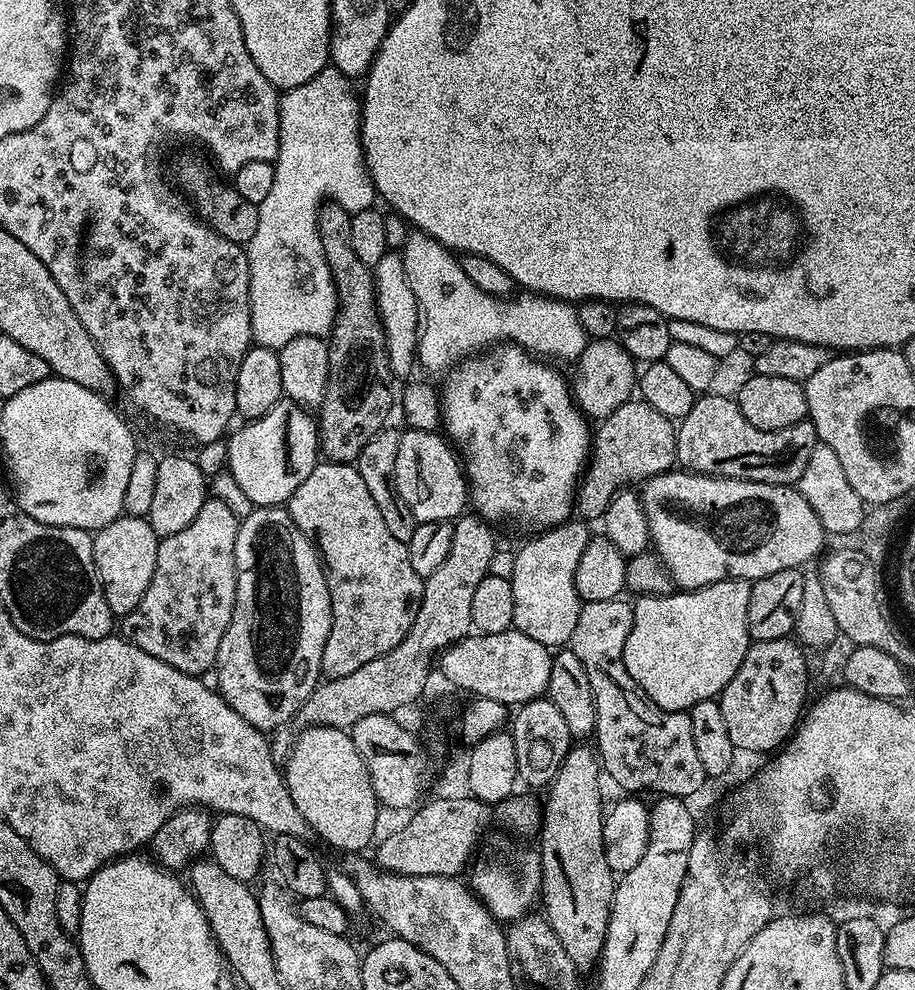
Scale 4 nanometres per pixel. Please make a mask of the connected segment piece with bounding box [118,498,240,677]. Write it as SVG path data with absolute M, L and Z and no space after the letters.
M209 498L186 530L163 537L150 590L142 594L136 609L119 621L124 639L146 650L146 654L162 658L174 670L199 677L211 673L236 601L234 542L239 529L234 510L226 502Z

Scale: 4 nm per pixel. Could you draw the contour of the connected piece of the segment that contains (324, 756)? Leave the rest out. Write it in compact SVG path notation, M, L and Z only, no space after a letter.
M321 724L303 729L299 735L293 739L288 759L282 765L294 806L310 822L313 833L330 847L341 848L344 854L363 853L364 847L373 843L378 805L374 786L370 786L370 774L351 735L343 728L327 728Z

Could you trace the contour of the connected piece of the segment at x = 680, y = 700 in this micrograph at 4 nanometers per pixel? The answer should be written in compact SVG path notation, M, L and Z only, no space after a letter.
M730 579L707 584L701 588L673 590L668 596L641 596L632 604L634 626L630 626L630 638L626 638L626 646L624 647L624 665L630 674L630 678L634 678L634 682L642 691L644 691L644 695L655 702L662 711L687 712L689 708L693 708L698 702L717 699L730 682L730 678L734 678L734 674L738 674L738 666L742 666L742 658L746 658L750 643L746 610L750 606L751 589L751 583L747 580Z

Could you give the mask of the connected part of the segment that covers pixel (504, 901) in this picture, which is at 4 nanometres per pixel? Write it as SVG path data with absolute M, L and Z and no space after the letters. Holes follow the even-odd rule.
M511 835L492 836L479 845L474 859L470 864L470 887L476 893L495 920L501 922L519 922L537 907L541 899L540 879L542 866L540 853L535 847L528 844L519 844ZM485 843L485 844L484 844ZM532 908L532 909L531 909Z

